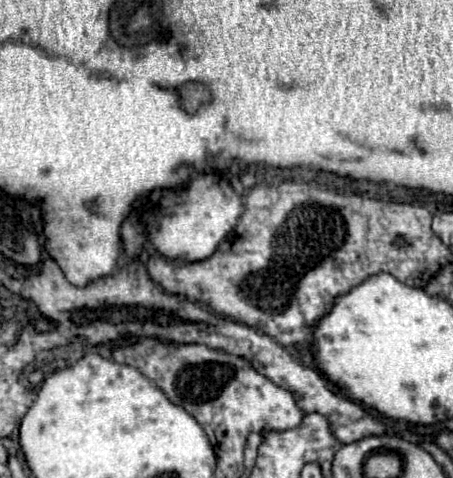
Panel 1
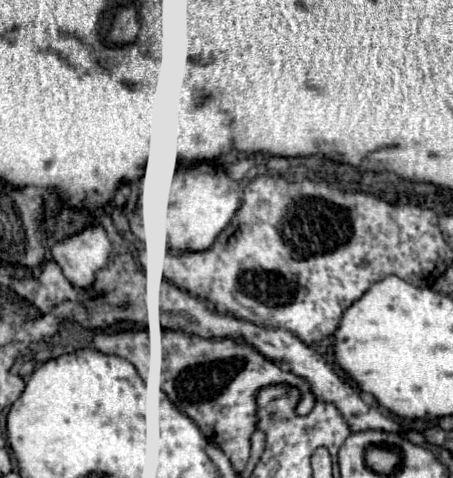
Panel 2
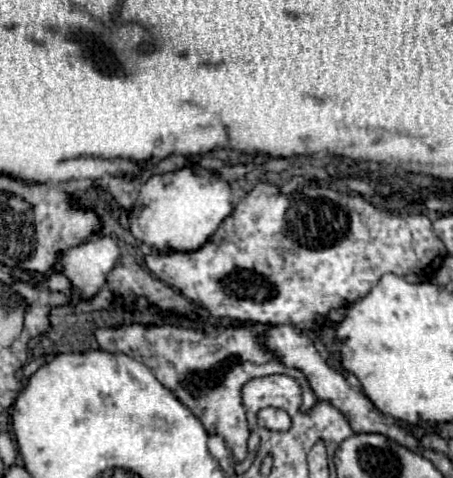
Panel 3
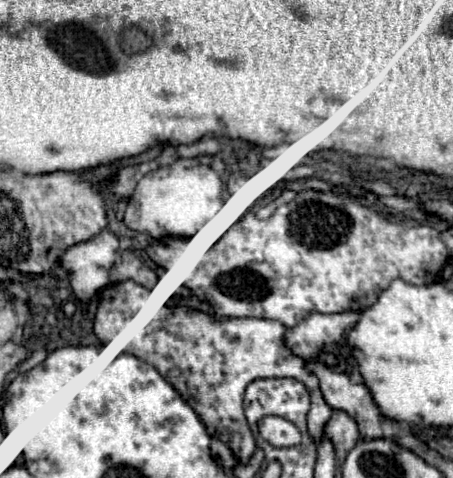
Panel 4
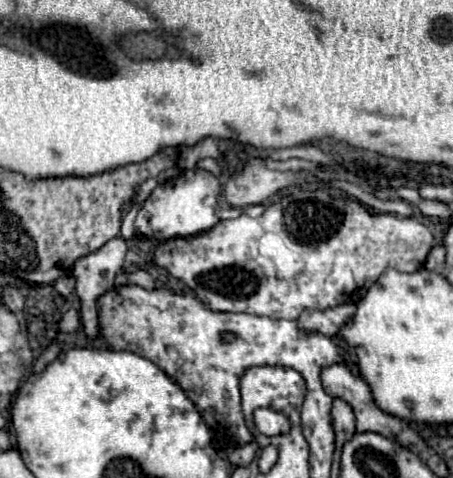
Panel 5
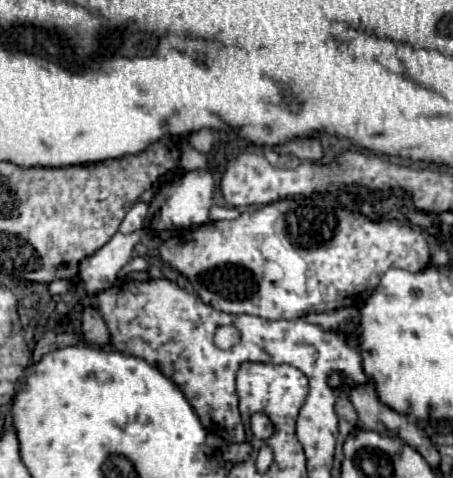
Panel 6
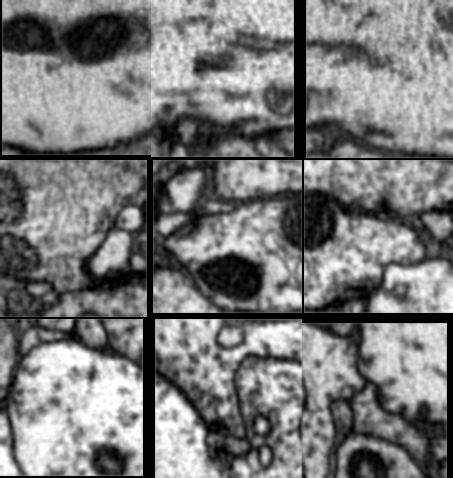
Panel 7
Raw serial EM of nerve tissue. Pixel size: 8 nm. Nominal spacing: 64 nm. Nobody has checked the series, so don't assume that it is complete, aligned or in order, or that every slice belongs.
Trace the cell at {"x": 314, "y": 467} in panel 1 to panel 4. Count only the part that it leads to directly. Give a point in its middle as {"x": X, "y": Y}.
{"x": 209, "y": 362}

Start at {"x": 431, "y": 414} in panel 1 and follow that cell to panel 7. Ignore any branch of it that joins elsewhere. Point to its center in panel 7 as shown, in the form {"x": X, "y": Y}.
{"x": 435, "y": 360}

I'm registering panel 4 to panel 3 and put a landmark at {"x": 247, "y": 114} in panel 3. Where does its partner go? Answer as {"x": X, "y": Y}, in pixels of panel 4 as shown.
{"x": 239, "y": 106}

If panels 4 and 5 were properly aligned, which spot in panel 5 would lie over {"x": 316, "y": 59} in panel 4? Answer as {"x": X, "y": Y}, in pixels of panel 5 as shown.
{"x": 320, "y": 64}

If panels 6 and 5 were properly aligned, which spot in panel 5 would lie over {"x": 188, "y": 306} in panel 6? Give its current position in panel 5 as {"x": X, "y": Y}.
{"x": 186, "y": 306}

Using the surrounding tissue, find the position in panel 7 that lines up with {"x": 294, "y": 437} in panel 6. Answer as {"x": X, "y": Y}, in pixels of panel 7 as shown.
{"x": 297, "y": 437}

